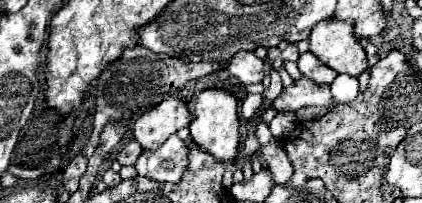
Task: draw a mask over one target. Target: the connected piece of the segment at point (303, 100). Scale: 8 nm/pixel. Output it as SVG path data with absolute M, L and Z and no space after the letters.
M301 78L281 92L281 96L273 102L273 108L277 108L279 112L295 112L305 106L329 106L331 102L333 98L329 86L319 86L309 78Z

